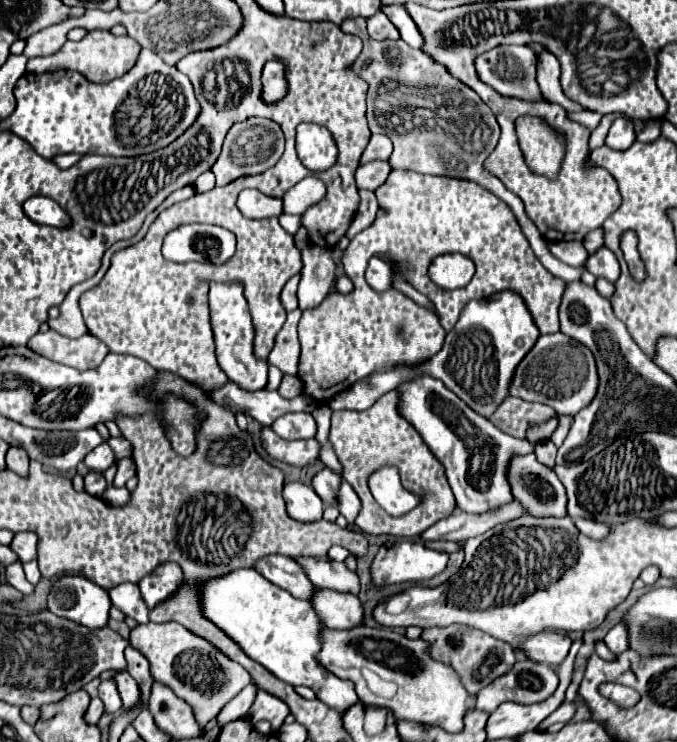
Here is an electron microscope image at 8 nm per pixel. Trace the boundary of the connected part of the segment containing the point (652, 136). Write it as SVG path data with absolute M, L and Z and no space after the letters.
M648 122L648 128L638 136L640 142L654 142L660 136L660 126L656 122Z

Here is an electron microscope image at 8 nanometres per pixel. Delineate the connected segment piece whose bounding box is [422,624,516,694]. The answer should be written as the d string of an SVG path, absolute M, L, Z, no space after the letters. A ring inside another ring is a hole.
M452 624L446 628L426 628L422 632L422 638L432 644L432 656L436 656L436 660L444 660L452 664L456 672L460 672L464 686L472 694L478 694L478 690L494 682L498 676L506 674L516 664L516 652L510 644L504 644L502 640L496 640L486 632L472 630L464 624Z

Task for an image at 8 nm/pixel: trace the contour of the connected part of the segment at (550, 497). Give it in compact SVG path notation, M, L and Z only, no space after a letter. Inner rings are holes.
M534 454L512 456L512 460L508 464L506 478L508 478L508 484L512 488L514 500L520 502L520 506L524 508L526 514L536 516L536 518L546 518L546 516L562 518L562 516L566 516L566 502L568 502L568 498L566 498L566 490L564 490L562 482L558 480L556 472L552 468L540 464Z

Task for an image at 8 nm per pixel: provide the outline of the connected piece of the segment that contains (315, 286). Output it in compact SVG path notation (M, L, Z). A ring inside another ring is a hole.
M308 244L302 250L302 280L298 286L300 310L316 308L330 293L335 279L336 265L331 258L332 249Z

